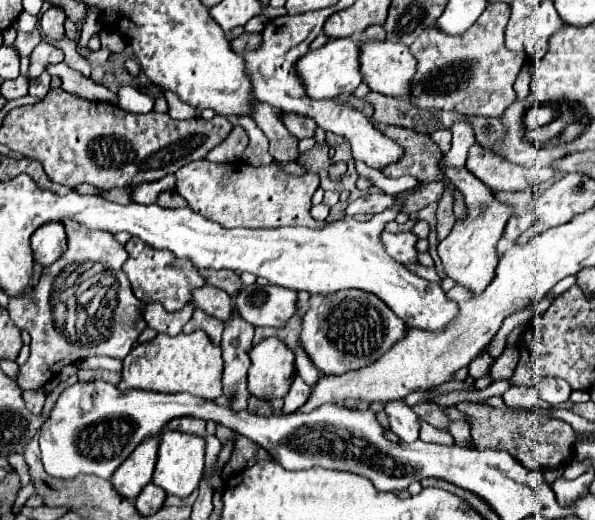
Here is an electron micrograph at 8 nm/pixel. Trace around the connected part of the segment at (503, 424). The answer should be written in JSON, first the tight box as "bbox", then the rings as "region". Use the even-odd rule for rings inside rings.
{"bbox":[456,401,578,473],"region":[[[470,401],[458,403],[456,409],[468,417],[470,435],[476,449],[482,449],[482,445],[488,449],[504,449],[512,457],[516,457],[522,465],[526,465],[530,471],[540,471],[540,473],[550,467],[566,467],[572,463],[578,435],[562,419],[550,417],[542,411],[518,413],[518,411],[494,409],[494,407],[488,407],[482,403],[470,403]]]}

